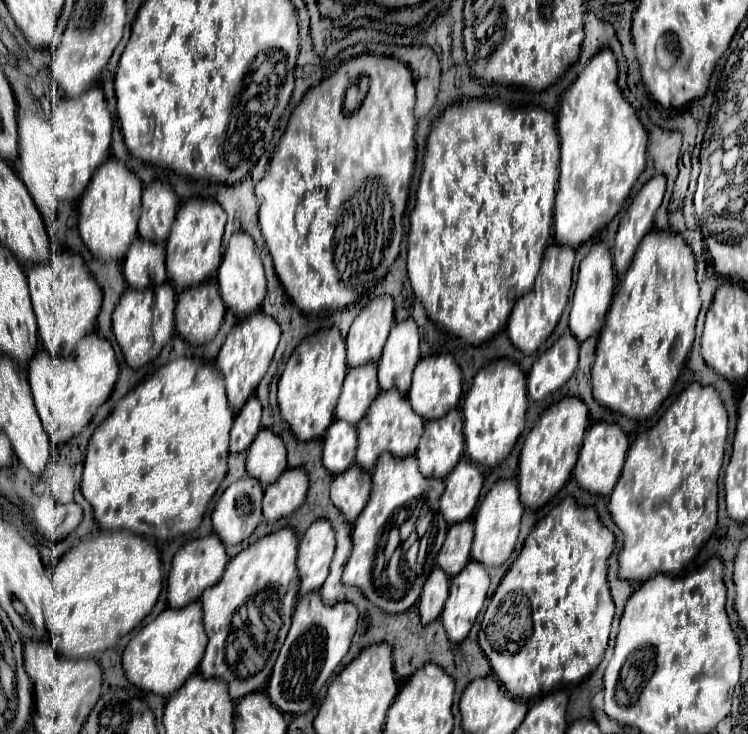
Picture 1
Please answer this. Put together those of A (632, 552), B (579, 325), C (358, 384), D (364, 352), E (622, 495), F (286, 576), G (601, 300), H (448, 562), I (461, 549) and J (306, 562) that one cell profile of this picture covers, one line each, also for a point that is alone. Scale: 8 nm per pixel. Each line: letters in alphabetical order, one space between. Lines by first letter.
A E
B G
C
D
F
H I
J

